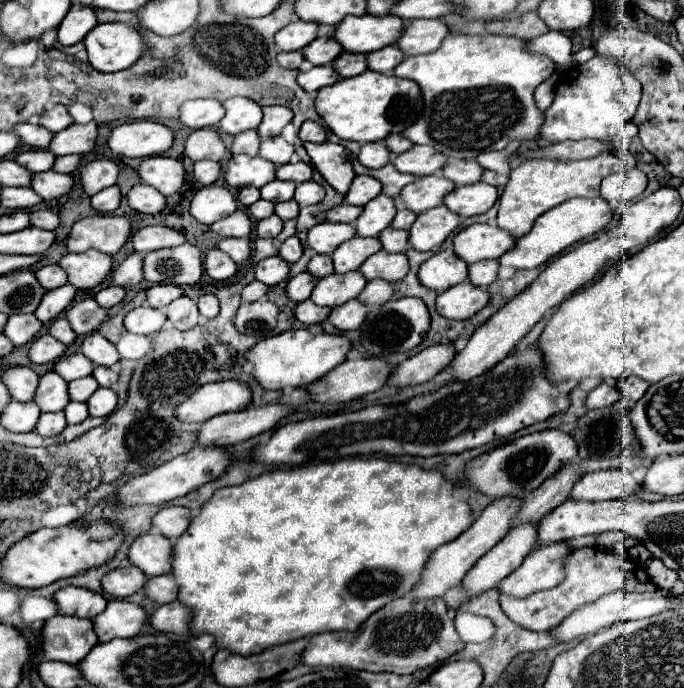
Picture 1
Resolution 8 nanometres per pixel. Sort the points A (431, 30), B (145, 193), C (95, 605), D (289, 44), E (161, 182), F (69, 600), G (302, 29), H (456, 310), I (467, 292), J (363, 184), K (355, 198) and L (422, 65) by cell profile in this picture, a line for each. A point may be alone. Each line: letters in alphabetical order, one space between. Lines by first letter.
A
B
C F
D G
E
H I
J K
L

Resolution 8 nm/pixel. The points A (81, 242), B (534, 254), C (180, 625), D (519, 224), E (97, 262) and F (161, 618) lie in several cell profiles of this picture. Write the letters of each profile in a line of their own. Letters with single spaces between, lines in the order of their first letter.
A
B
C F
D
E

